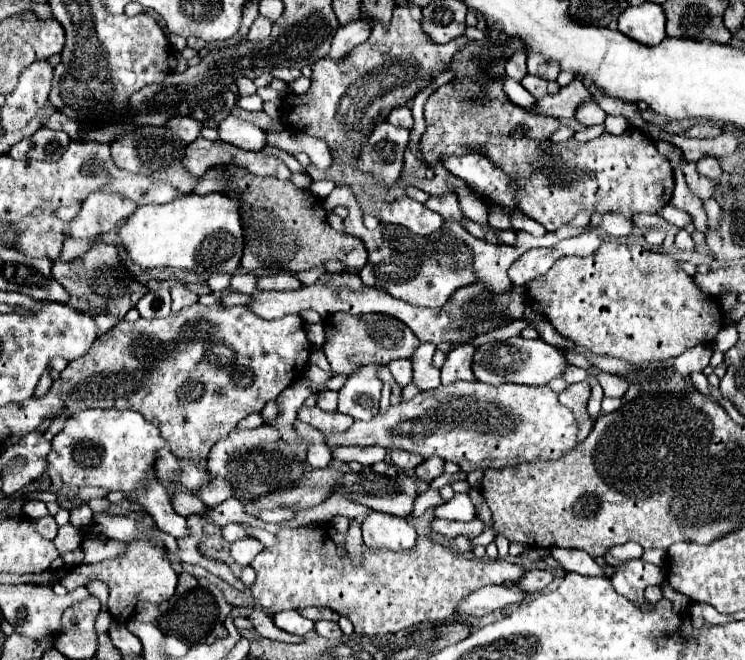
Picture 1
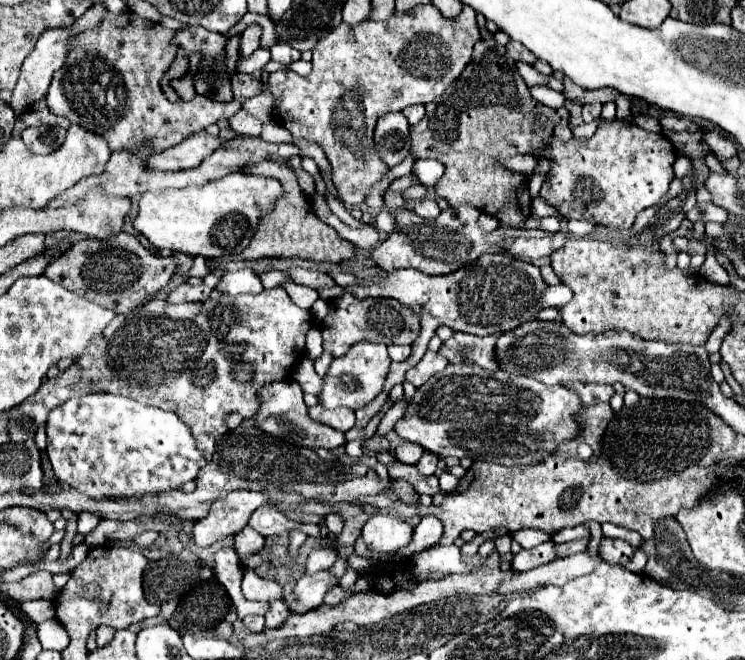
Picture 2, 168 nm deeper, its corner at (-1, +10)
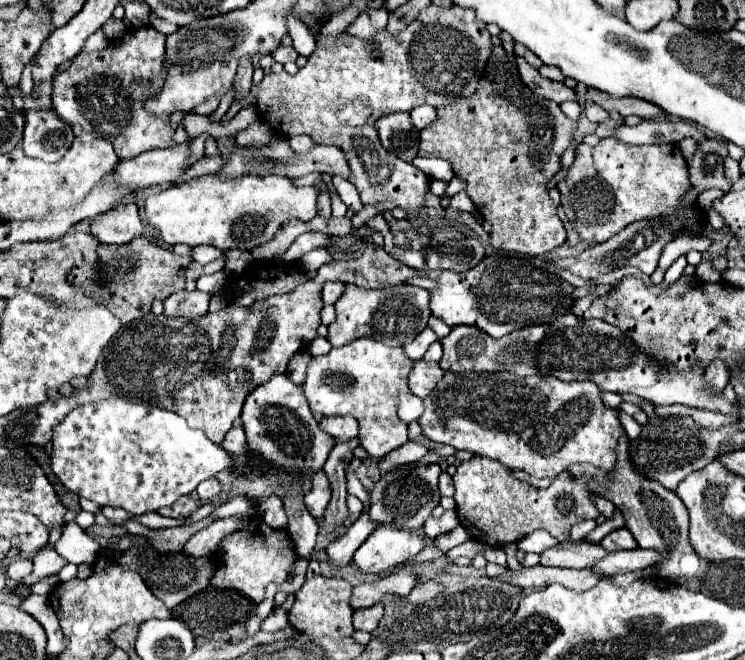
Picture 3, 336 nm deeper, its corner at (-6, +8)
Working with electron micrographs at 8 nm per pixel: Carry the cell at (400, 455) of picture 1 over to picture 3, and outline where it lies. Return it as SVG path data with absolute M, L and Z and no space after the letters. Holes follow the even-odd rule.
M407 441L405 445L389 451L385 457L379 459L379 467L381 471L389 471L393 467L399 467L399 465L407 465L407 463L415 463L419 459L423 459L425 455L429 453L429 449L421 443L415 443L415 441Z

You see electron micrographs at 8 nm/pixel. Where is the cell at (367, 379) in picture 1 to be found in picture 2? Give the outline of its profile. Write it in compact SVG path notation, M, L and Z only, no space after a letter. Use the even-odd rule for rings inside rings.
M360 341L358 345L350 347L350 353L332 361L330 371L324 377L322 395L318 399L328 409L336 409L340 405L350 409L360 409L368 405L382 391L384 379L388 375L388 367L390 367L390 357L388 357L386 345Z

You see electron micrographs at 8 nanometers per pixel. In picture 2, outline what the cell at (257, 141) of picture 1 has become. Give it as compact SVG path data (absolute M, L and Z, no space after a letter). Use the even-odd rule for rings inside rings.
M274 121L262 125L262 133L260 133L260 137L262 137L264 141L268 141L268 143L290 143L290 139L292 139L290 131L284 129L282 125L274 123Z

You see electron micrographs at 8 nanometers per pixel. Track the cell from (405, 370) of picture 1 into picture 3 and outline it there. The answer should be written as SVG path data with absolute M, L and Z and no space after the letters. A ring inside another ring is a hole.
M427 327L423 333L419 333L419 335L417 335L411 343L407 343L403 349L405 349L405 353L407 353L413 361L417 361L417 359L423 359L425 351L429 349L429 345L431 345L433 341L437 341L437 335L435 335L433 329Z

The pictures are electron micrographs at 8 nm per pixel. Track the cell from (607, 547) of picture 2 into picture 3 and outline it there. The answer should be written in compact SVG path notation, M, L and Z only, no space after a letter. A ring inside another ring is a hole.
M627 527L611 531L607 537L601 539L601 545L607 547L607 551L621 551L621 549L635 549L637 543Z

